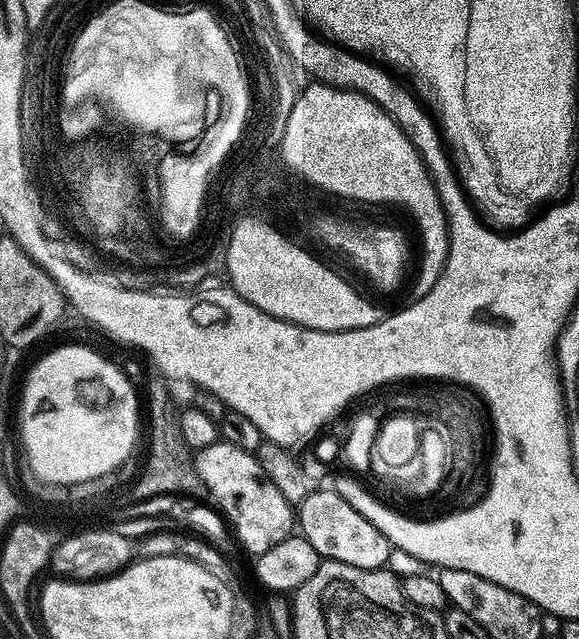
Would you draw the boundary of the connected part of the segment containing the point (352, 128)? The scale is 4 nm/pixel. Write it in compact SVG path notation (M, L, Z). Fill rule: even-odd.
M317 81L309 84L294 103L280 142L285 146L286 159L298 171L310 175L314 183L342 191L342 195L362 195L375 205L395 203L408 209L410 218L418 226L420 242L426 247L426 263L446 264L450 248L450 227L430 172L418 150L408 141L394 143L394 118L371 99L363 98L362 119L358 119L357 91L344 91L328 87Z

